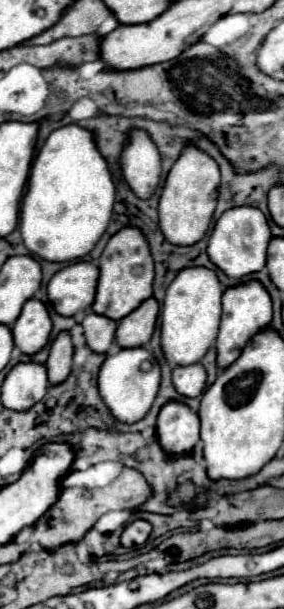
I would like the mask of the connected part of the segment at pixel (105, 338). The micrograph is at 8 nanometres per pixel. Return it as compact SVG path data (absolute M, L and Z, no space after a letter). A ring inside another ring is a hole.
M89 313L81 325L85 329L85 339L87 339L89 349L95 353L107 353L107 349L115 341L117 323L105 315Z

